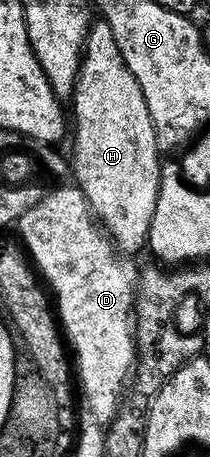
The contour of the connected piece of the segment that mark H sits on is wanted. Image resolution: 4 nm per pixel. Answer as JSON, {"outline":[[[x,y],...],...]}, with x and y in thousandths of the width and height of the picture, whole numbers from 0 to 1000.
{"outline":[[[490,44],[443,46],[400,81],[400,118],[338,223],[333,249],[362,256],[338,387],[362,387],[357,405],[381,409],[552,545],[610,560],[643,558],[643,547],[705,527],[714,481],[752,438],[771,330],[743,313],[743,282],[714,263],[714,236],[695,236],[695,214],[562,114],[543,70]]]}

